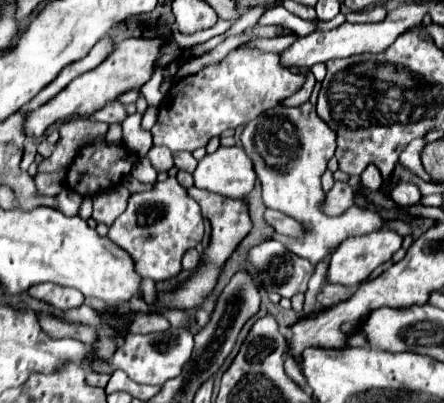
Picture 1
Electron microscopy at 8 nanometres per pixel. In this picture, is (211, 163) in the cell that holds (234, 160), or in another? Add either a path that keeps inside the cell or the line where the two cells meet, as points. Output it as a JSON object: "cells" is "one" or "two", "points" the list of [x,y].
{"cells":"one","points":[[223,163]]}

